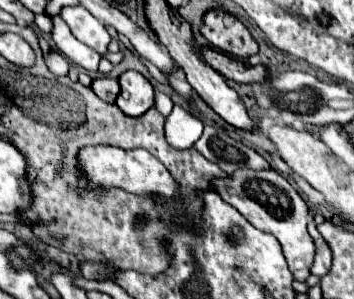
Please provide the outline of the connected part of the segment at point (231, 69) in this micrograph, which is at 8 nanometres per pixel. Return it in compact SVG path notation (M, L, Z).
M199 48L199 52L215 72L219 72L229 80L251 84L251 82L263 82L263 78L267 78L267 70L263 66L251 66L243 60L235 60L211 48Z

